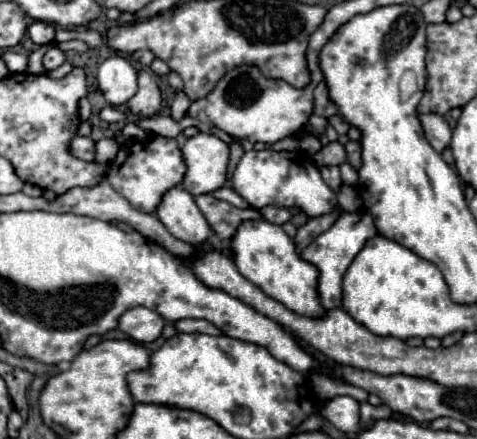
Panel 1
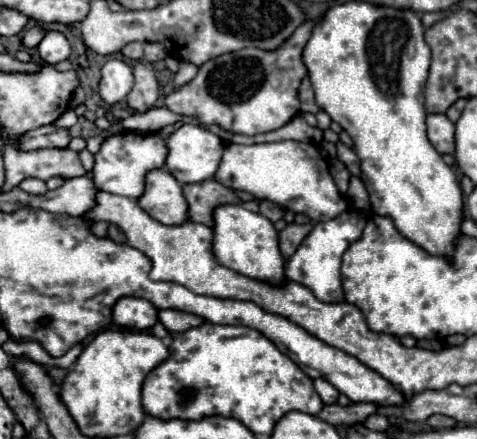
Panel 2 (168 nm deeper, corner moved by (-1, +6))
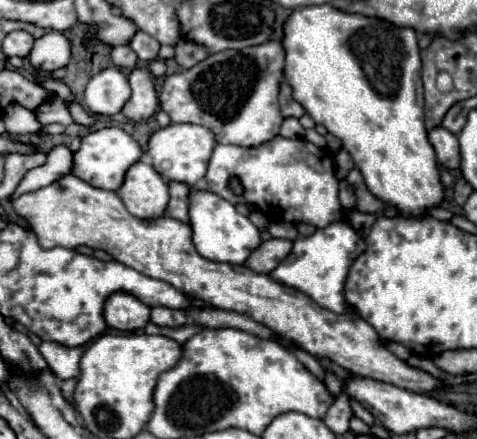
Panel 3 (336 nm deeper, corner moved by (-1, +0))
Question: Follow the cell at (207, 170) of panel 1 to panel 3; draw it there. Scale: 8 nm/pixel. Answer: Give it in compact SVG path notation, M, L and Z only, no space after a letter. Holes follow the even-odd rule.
M170 124L166 128L158 128L156 132L150 134L146 154L152 160L154 170L164 178L164 180L176 180L184 182L188 186L198 184L208 168L208 160L212 156L212 150L216 146L212 130L196 124Z

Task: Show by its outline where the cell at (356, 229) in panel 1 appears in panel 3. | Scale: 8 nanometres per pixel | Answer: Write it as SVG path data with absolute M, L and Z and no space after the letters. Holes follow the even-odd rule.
M344 220L332 222L332 226L316 230L312 236L294 240L292 252L270 272L276 282L284 282L284 286L292 286L294 290L304 290L318 306L332 310L336 314L356 312L344 300L344 282L348 276L348 268L358 258L358 244L362 238L358 232Z

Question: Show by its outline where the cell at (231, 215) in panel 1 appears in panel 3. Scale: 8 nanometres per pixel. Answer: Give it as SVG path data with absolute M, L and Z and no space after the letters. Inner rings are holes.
M168 182L168 190L170 190L170 200L166 206L166 214L180 222L188 222L188 192L190 192L190 188L182 182Z

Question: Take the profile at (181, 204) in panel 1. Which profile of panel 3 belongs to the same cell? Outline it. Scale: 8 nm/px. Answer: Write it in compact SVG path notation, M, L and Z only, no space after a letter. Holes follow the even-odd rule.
M140 160L126 170L124 182L116 194L130 214L138 218L158 218L164 216L164 206L168 204L168 182L148 160Z

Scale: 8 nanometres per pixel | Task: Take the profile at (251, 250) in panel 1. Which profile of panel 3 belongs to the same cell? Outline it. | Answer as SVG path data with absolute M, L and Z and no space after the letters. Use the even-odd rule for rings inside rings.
M190 188L188 194L188 216L190 216L190 228L192 228L192 242L200 256L216 262L228 262L228 264L244 264L248 254L260 246L260 230L242 216L228 200L220 198L218 194L212 194L210 190Z

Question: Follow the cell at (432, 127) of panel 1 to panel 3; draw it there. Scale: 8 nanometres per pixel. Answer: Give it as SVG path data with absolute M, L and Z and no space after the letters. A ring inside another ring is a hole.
M438 126L428 132L428 140L432 148L436 150L436 160L450 170L456 170L460 166L460 150L458 150L458 138L448 132L446 128Z

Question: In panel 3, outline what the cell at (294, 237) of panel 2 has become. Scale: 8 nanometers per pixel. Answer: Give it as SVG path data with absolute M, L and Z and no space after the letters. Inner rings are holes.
M268 240L268 242L262 242L250 256L248 260L244 262L244 266L248 266L250 270L256 270L258 274L270 274L278 262L282 258L288 256L288 252L292 250L292 242L290 240Z

